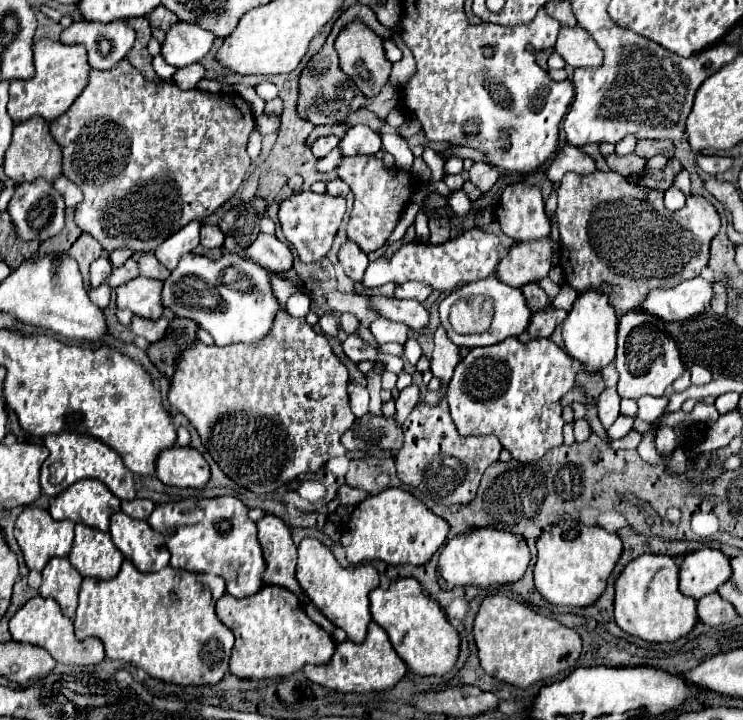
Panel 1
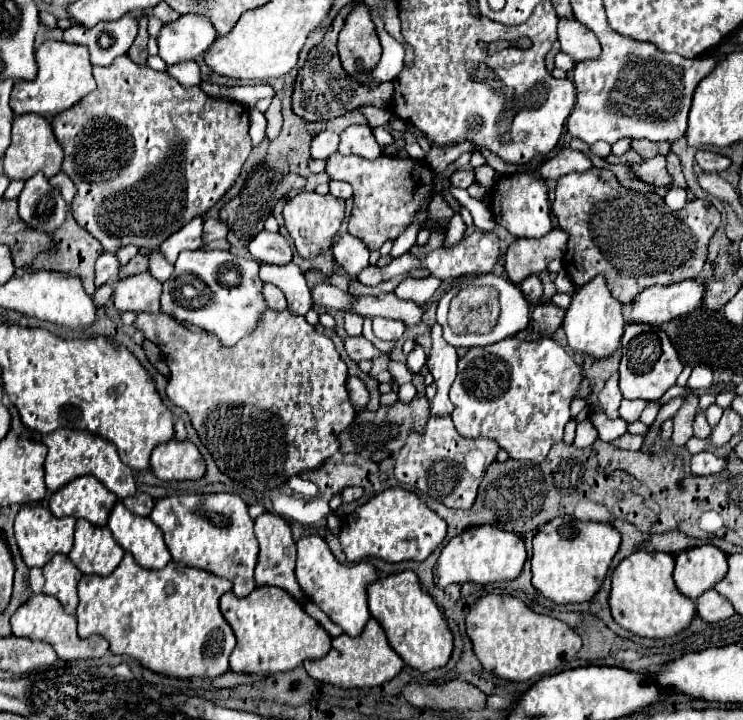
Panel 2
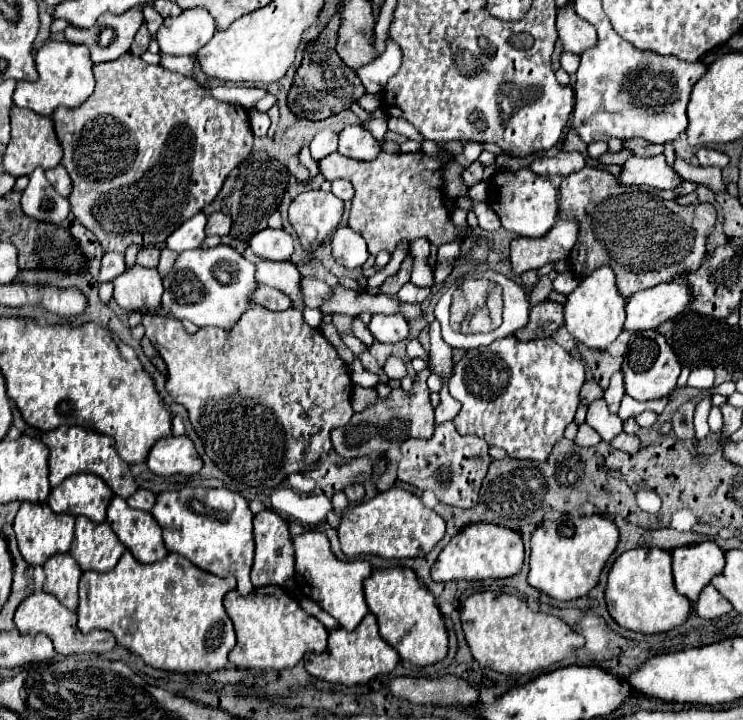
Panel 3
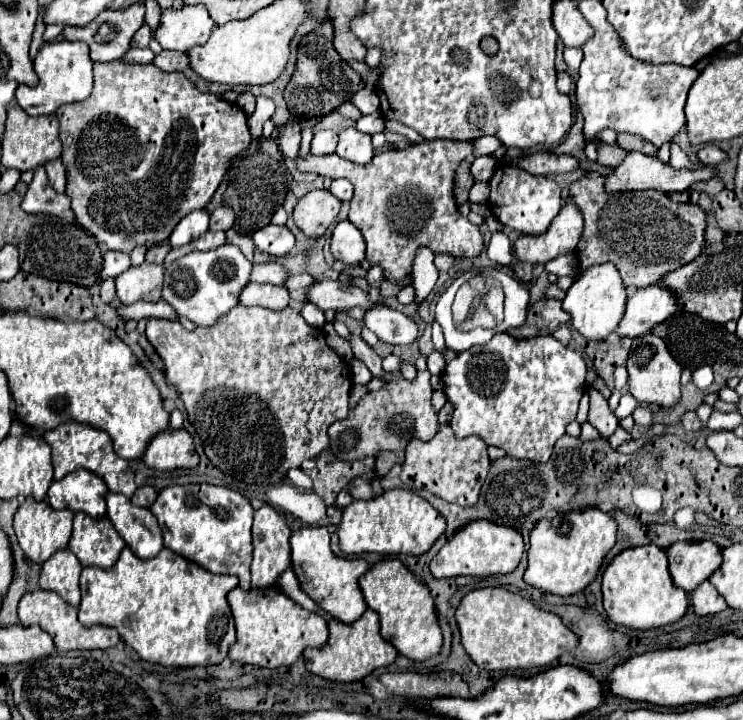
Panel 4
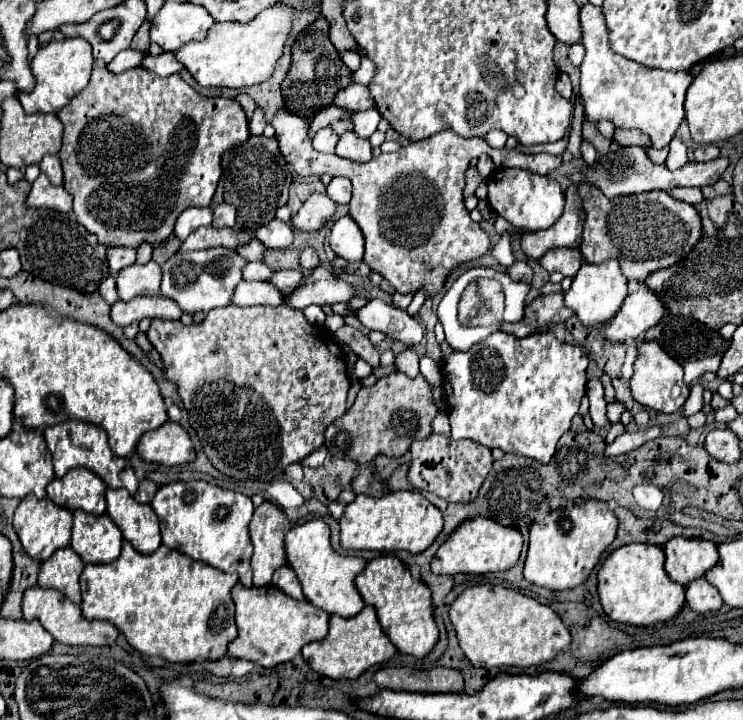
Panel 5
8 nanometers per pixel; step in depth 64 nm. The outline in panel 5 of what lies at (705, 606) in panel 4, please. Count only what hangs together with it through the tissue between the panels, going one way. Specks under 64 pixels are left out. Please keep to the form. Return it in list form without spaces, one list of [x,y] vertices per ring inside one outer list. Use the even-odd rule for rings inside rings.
[[[706,578],[694,580],[686,586],[686,604],[694,610],[694,612],[712,612],[712,610],[720,610],[722,608],[722,598],[718,596],[718,590],[706,582]]]

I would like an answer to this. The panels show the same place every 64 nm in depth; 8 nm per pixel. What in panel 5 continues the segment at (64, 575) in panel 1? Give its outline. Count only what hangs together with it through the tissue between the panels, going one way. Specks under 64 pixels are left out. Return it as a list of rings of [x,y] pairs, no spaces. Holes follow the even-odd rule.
[[[72,548],[56,550],[48,560],[42,562],[38,574],[38,586],[54,588],[70,598],[74,604],[82,602],[78,578],[82,574],[84,562]]]

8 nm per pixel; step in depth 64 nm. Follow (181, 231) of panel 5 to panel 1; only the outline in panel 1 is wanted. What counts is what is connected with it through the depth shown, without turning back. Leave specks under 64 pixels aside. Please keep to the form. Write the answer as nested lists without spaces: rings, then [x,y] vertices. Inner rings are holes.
[[[190,222],[180,232],[172,234],[168,240],[164,240],[154,250],[156,260],[160,260],[160,264],[164,264],[172,272],[176,268],[180,256],[192,252],[200,244],[198,242],[198,230],[200,230],[200,224],[198,222]]]

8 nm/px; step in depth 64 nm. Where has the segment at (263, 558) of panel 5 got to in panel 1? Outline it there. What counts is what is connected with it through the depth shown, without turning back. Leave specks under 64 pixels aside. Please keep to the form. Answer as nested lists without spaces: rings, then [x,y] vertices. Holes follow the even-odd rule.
[[[264,514],[258,522],[258,540],[262,544],[266,560],[266,584],[276,584],[288,588],[294,594],[300,594],[302,588],[294,578],[296,570],[296,546],[290,536],[290,528],[272,514]]]

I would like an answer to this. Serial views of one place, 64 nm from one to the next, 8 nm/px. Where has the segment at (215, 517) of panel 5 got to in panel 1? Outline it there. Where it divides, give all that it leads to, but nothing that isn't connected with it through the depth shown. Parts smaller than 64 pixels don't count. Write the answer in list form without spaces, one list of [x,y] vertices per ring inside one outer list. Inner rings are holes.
[[[234,496],[182,500],[160,504],[148,518],[148,524],[160,532],[172,554],[170,566],[196,574],[216,574],[226,580],[226,592],[234,598],[248,598],[264,588],[262,548],[256,538],[256,523],[248,518],[248,508]]]

